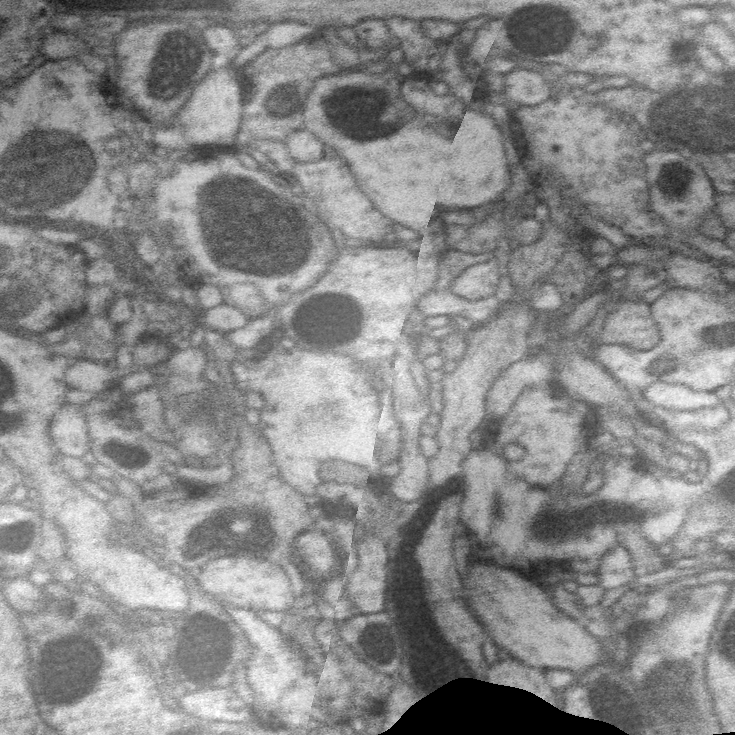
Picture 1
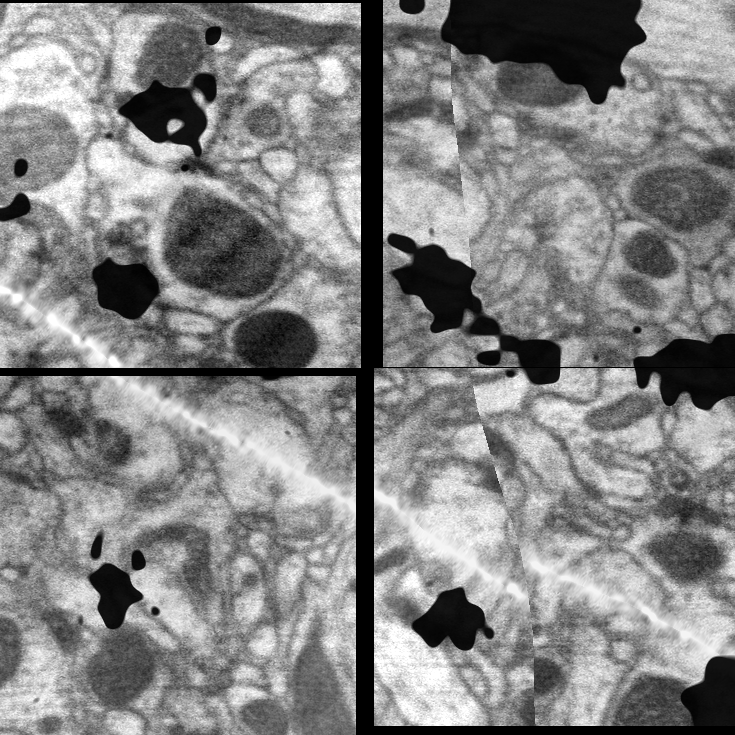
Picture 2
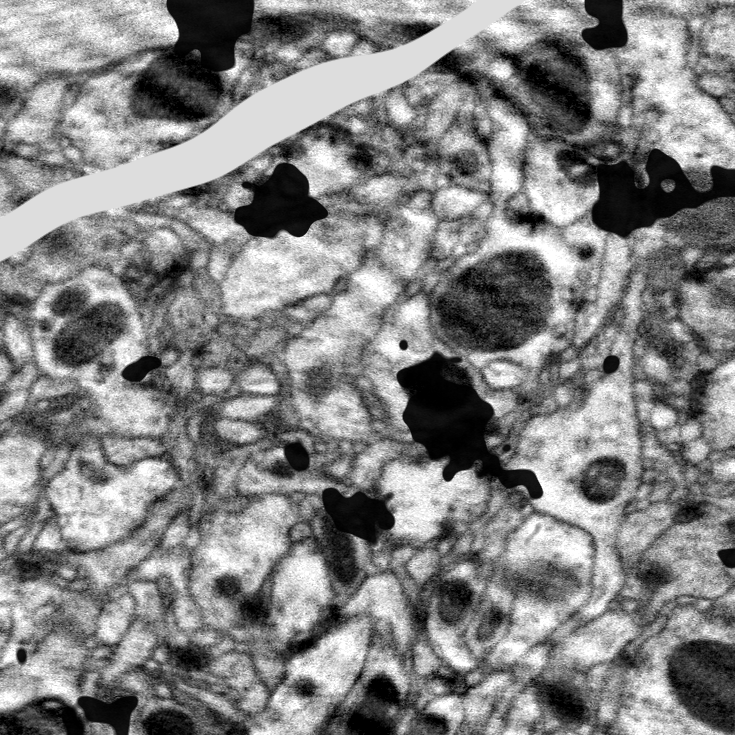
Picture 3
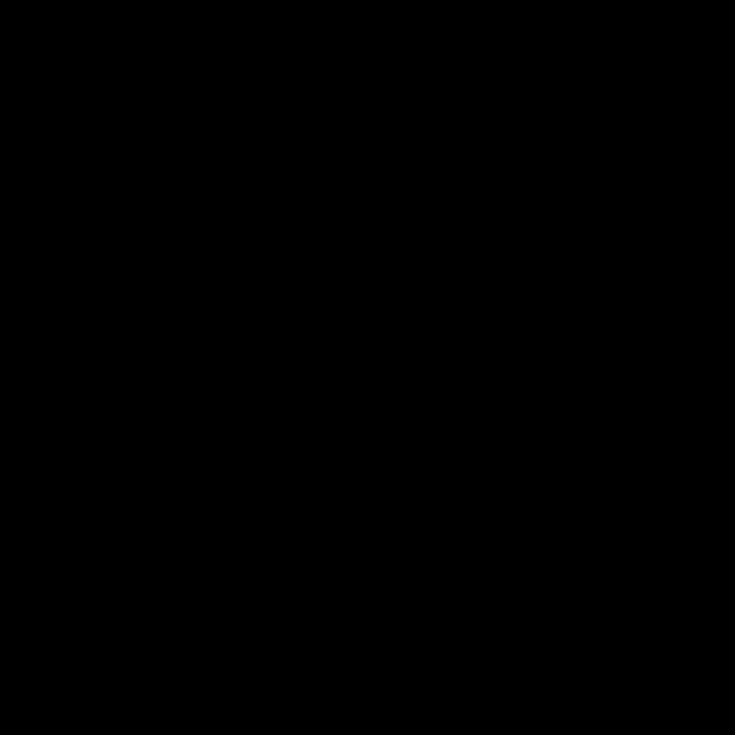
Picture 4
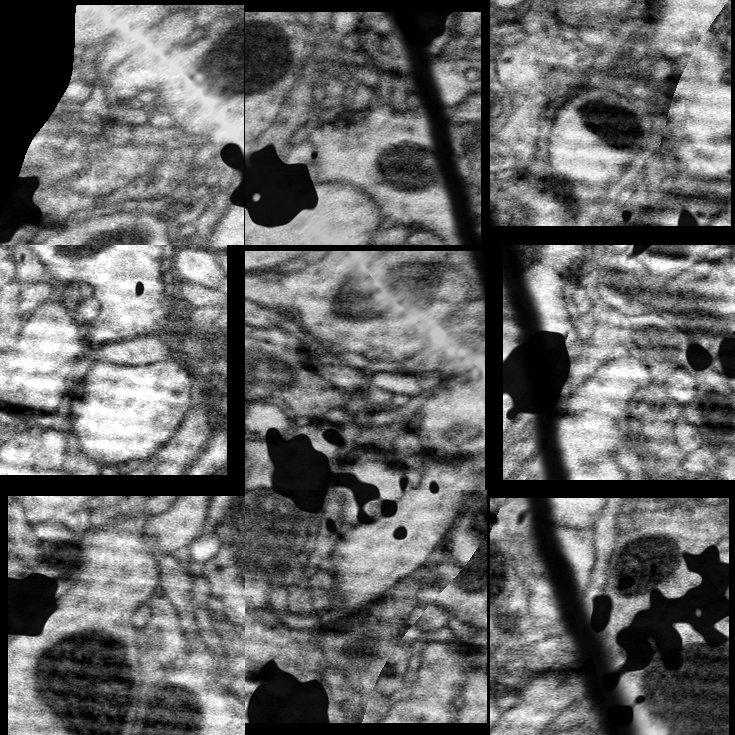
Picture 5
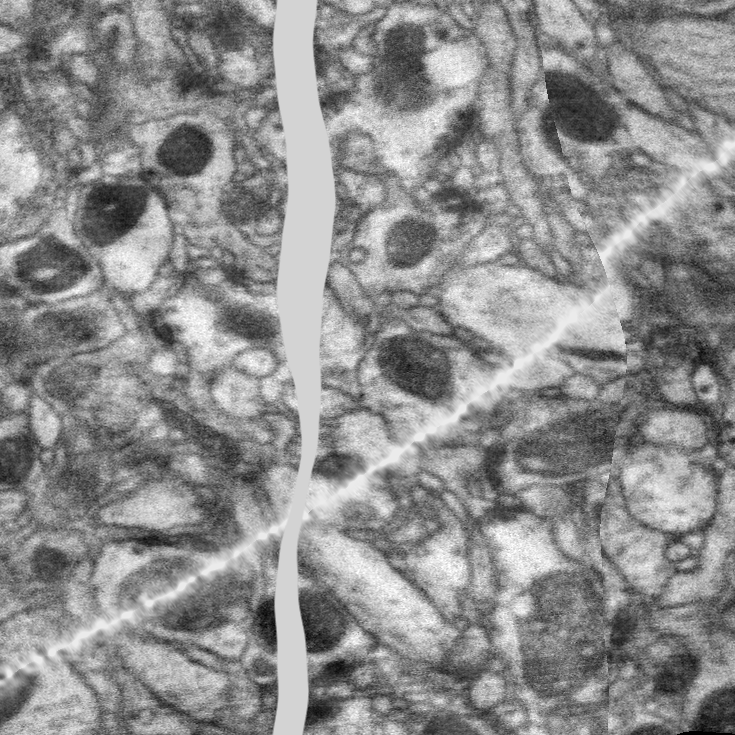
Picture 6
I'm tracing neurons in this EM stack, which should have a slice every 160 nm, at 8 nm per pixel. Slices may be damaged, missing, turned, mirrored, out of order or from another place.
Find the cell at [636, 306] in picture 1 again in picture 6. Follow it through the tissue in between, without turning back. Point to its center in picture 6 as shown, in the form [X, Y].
[678, 428]

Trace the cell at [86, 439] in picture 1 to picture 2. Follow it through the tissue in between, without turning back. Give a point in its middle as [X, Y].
[6, 430]

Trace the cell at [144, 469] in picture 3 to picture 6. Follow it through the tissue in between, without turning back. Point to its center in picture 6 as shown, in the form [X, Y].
[666, 490]

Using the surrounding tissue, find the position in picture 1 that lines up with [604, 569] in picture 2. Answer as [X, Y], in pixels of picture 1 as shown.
[699, 512]

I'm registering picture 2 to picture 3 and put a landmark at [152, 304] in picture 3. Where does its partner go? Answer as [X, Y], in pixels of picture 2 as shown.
[577, 260]

